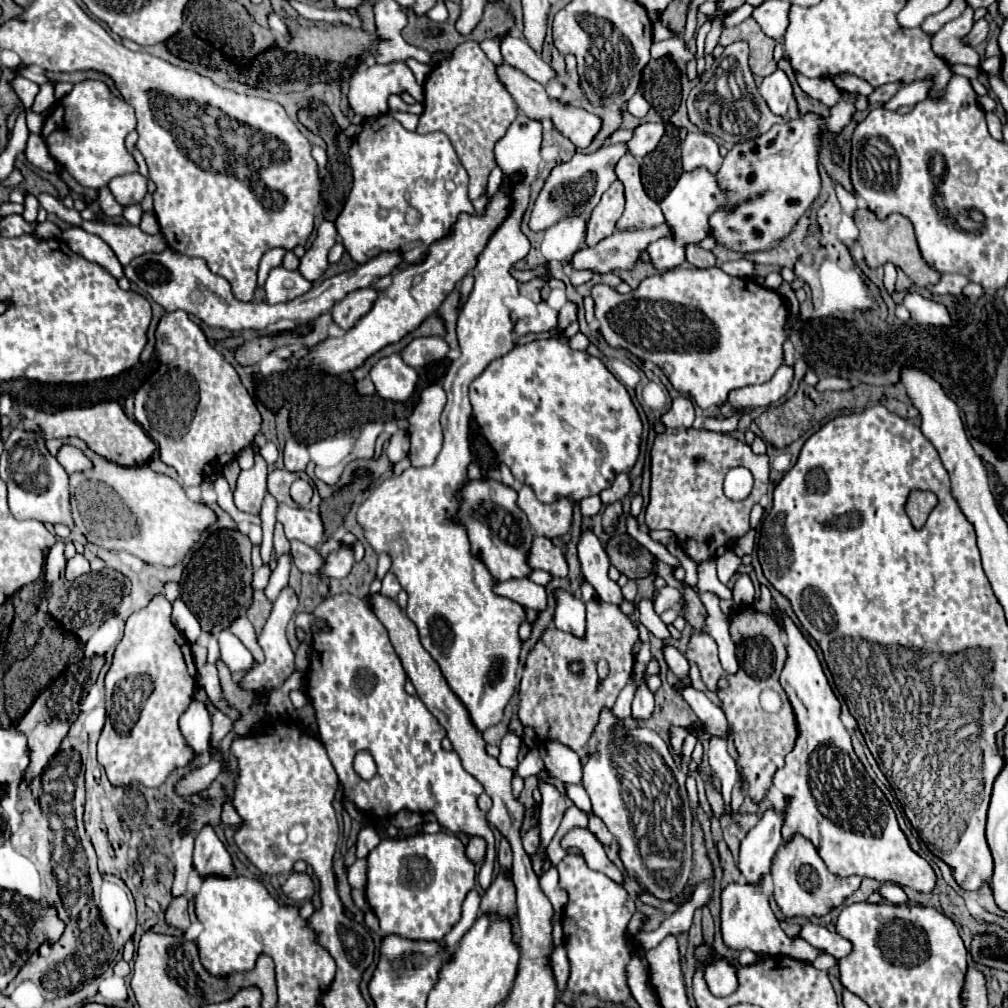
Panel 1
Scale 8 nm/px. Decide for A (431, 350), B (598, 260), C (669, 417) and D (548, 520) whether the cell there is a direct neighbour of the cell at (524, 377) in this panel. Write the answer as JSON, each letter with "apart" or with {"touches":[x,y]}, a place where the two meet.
{"A":"apart","B":"apart","C":"apart","D":{"touches":[541,500]}}

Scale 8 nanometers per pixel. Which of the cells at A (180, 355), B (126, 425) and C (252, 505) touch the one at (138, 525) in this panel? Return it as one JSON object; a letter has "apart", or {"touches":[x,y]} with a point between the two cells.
{"A":{"touches":[182,484]},"B":{"touches":[99,454]},"C":"apart"}

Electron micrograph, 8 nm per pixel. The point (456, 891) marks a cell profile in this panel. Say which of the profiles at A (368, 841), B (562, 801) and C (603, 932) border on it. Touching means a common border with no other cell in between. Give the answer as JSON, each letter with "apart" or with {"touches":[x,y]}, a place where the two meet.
{"A":{"touches":[374,846]},"B":"apart","C":"apart"}

